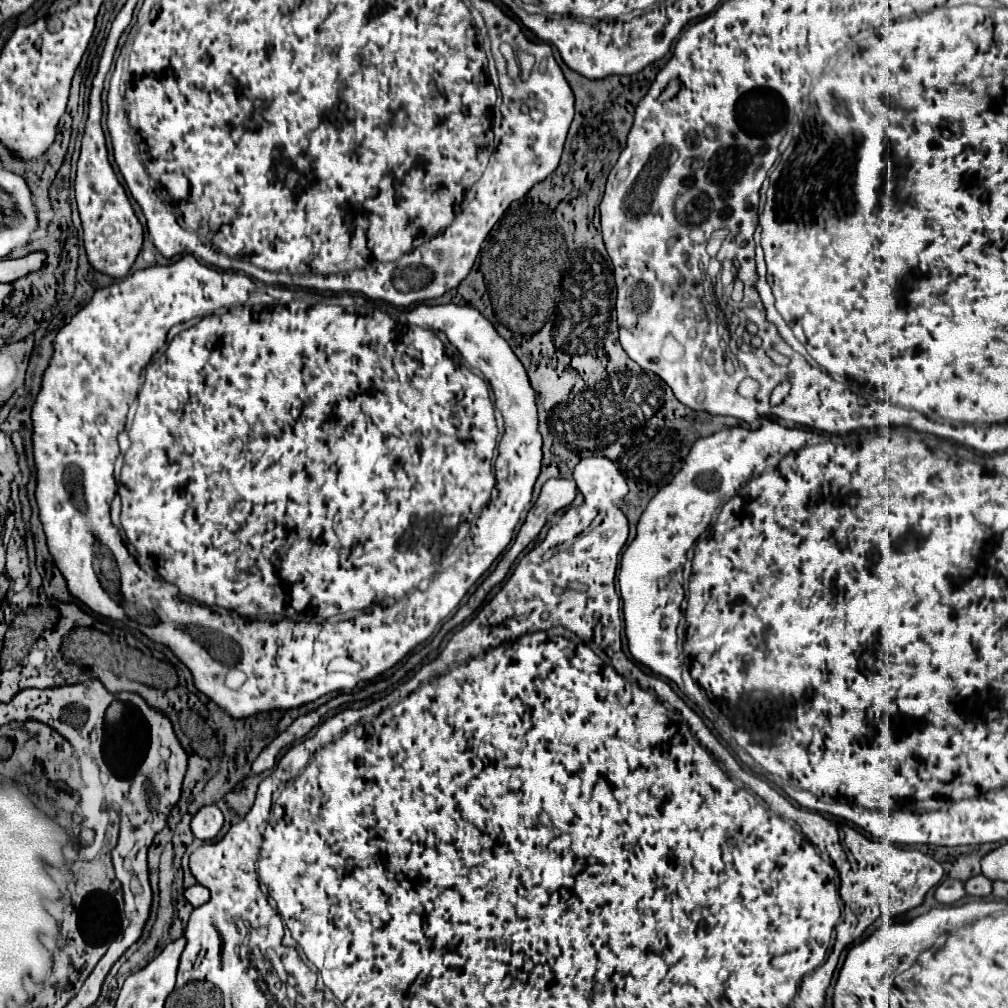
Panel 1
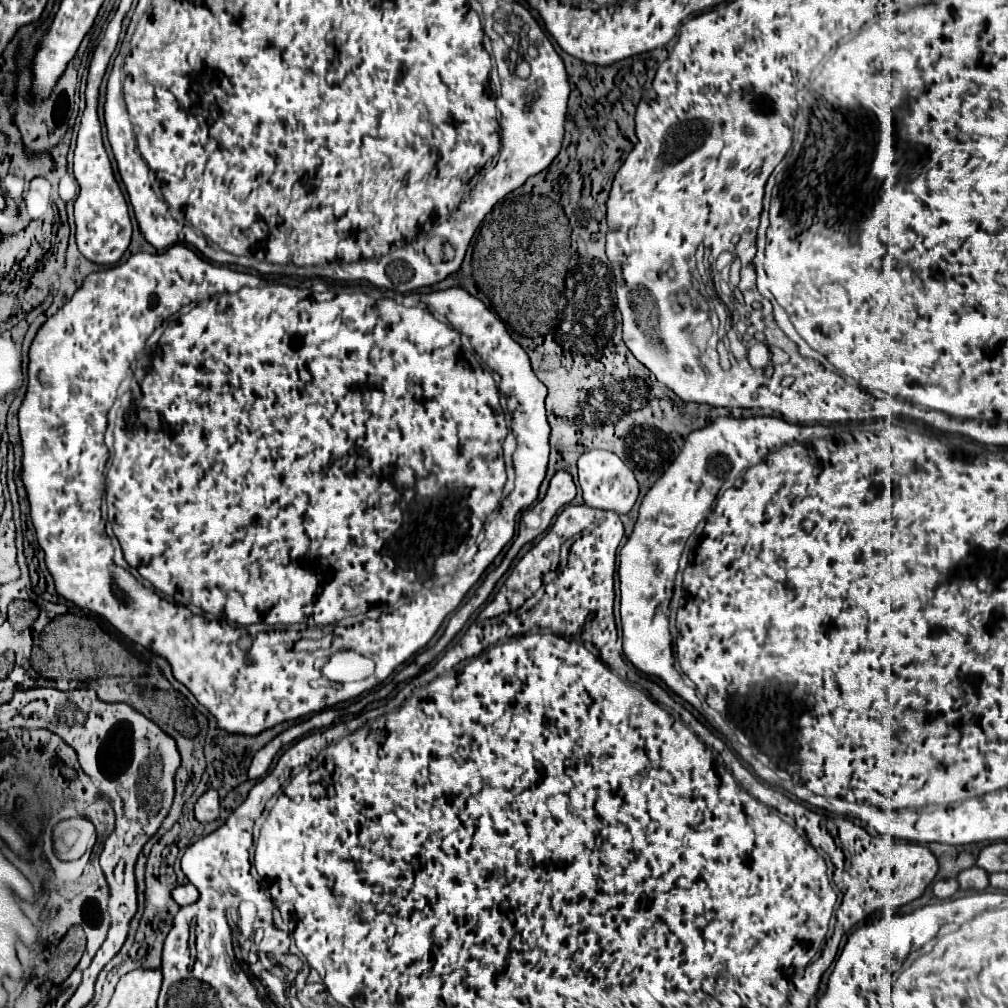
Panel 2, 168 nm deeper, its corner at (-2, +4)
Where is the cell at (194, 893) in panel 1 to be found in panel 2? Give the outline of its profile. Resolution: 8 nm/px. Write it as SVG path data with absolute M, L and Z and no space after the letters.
M190 884L176 886L172 890L172 898L178 906L188 906L188 904L194 904L198 900L198 890L194 890L194 886L190 886Z

